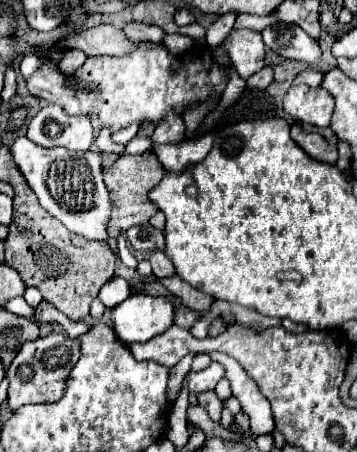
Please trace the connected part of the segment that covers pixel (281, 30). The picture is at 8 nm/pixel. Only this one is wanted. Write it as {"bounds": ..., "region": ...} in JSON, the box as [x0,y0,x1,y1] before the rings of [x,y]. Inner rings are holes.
{"bounds":[263,23,321,63],"region":[[[275,23],[263,29],[263,41],[275,53],[303,63],[317,63],[321,57],[319,43],[311,39],[303,29],[297,25]]]}

